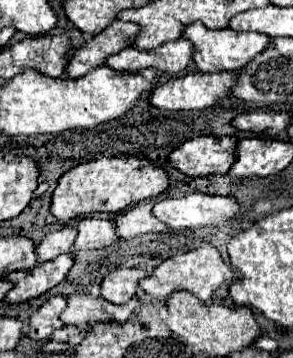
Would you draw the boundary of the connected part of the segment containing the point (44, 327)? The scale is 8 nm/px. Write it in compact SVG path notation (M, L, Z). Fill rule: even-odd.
M53 296L49 298L37 312L31 316L31 330L29 336L33 340L47 340L53 330L63 328L65 324L61 322L59 314L67 308L67 300L63 296Z

